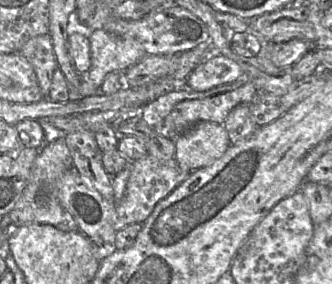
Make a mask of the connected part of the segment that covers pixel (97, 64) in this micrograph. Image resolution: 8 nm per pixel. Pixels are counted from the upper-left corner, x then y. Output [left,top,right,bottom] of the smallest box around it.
[84,30,147,91]

